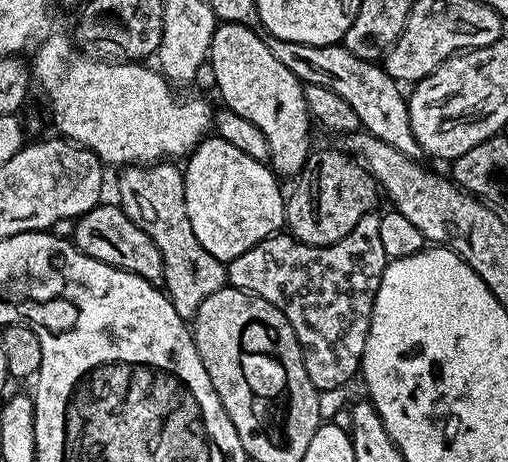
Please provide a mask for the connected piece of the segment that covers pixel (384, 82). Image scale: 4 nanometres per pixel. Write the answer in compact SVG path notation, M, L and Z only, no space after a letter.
M271 39L269 46L277 60L283 66L288 66L288 70L292 70L292 74L296 74L303 85L325 86L327 90L340 94L340 98L344 98L344 102L348 102L348 106L356 110L359 125L380 142L386 142L413 158L423 155L422 147L412 134L407 97L398 89L401 88L399 81L392 79L381 63L357 57L341 43L308 46L304 42Z

